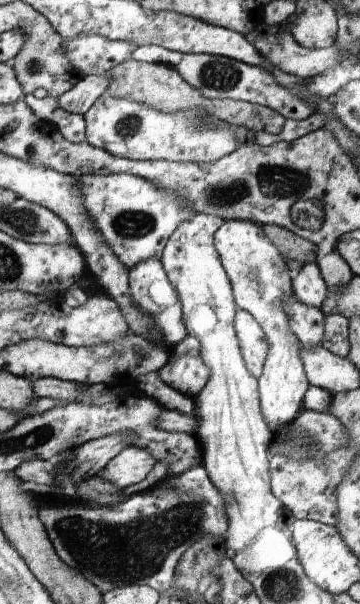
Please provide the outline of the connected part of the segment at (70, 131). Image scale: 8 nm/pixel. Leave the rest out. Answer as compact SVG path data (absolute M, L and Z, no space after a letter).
M29 94L24 97L24 100L37 117L59 130L62 137L66 137L75 144L86 140L84 114L76 114L63 109L59 105L58 98L53 96L39 99Z

